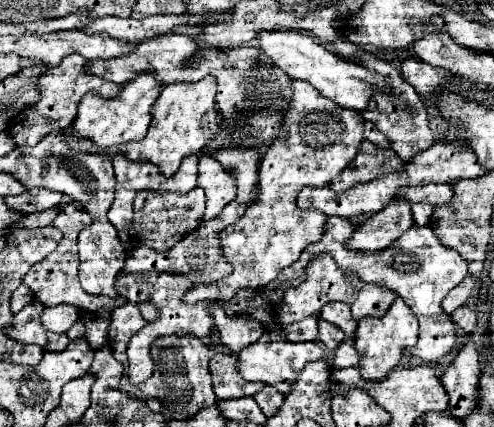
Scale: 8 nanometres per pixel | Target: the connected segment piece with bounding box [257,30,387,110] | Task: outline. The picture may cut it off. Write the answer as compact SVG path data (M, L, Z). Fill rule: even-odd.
M299 30L257 32L257 42L259 42L259 48L263 50L263 54L269 56L275 66L279 66L283 72L287 72L287 76L313 84L323 96L331 98L335 104L339 104L343 108L365 110L367 102L373 98L371 86L373 84L377 84L379 88L387 86L381 74L375 74L355 62L349 62L349 60L329 52L323 44L317 42L317 38L313 38L307 32L299 32Z

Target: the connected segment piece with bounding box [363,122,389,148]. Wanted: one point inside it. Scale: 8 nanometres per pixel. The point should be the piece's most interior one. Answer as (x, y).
(370, 133)

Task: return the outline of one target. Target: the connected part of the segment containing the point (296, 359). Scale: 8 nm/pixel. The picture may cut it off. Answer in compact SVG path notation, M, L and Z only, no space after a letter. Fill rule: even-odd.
M265 332L255 344L247 346L237 354L239 358L239 372L245 380L261 380L269 386L277 388L281 394L291 392L291 384L295 382L295 376L303 372L303 368L309 362L315 360L327 360L327 352L317 342L289 342L285 338L277 338L275 334Z

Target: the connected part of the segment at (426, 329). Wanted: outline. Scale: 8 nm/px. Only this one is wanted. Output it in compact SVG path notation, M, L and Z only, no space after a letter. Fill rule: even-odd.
M329 216L327 228L323 230L321 240L315 244L309 244L309 248L305 248L301 252L299 260L279 274L279 278L273 282L273 286L269 286L267 290L259 290L259 296L269 300L267 294L275 294L275 292L283 294L287 288L295 288L297 284L301 284L301 274L303 274L303 268L307 266L307 262L315 254L325 252L345 272L357 274L363 282L391 288L393 292L397 292L403 298L419 322L419 342L415 346L407 348L413 356L419 356L425 362L437 362L437 360L445 358L449 352L453 352L457 348L457 330L455 330L451 316L442 309L441 303L445 294L449 290L453 290L467 276L467 260L463 260L463 256L459 256L455 250L439 244L437 236L433 234L433 230L429 226L415 224L399 240L395 240L389 248L383 248L379 252L353 252L351 248L347 248L347 242L351 240L353 232L355 232L355 226L351 224L351 220L339 218L339 216ZM405 252L407 252L407 256L411 256L409 272L399 270L395 266L395 256L405 254Z

